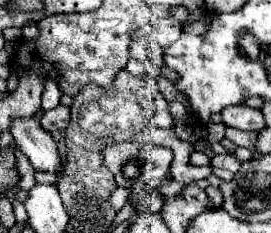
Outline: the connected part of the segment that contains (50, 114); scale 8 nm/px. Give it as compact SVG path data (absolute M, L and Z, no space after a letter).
M57 106L53 110L47 110L41 118L41 126L47 132L55 132L55 130L65 130L69 124L69 108L67 106Z

